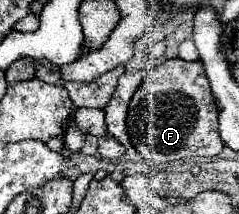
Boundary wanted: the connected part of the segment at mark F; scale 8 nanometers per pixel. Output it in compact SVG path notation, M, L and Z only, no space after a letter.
M167 59L153 69L129 103L127 133L137 153L155 163L185 157L215 157L223 151L219 137L219 107L201 61Z

